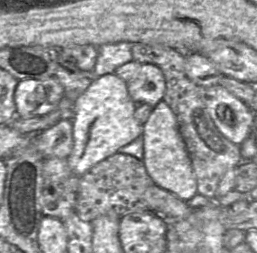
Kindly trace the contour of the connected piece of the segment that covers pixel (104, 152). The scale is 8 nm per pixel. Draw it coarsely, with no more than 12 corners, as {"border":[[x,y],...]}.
{"border":[[94,78],[72,109],[80,178],[142,135],[127,82]]}

